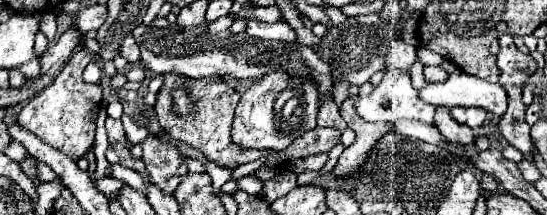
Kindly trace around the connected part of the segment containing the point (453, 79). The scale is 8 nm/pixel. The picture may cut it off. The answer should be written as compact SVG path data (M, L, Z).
M455 70L443 84L427 84L419 96L433 106L477 106L495 116L503 116L507 108L507 90L477 76Z

